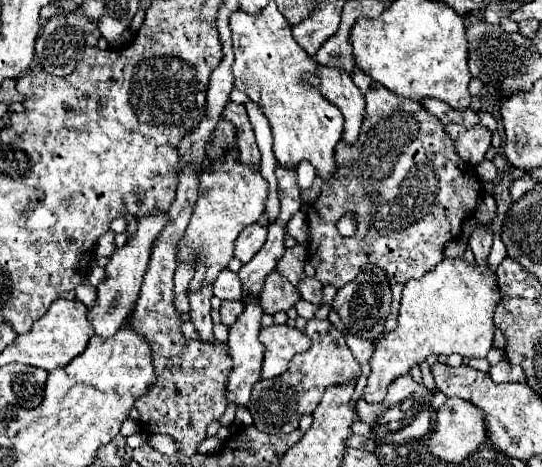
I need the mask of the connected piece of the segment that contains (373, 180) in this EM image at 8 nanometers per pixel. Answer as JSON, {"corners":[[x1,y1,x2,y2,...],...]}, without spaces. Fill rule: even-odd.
{"corners":[[354,71,352,81,366,97,366,115,362,121,362,141,358,143,358,149,362,153,362,147,368,145,368,153,364,157,354,157,352,151,356,153,356,149,346,147,342,141,336,147,336,171,324,181,320,197,308,207,308,263,316,269,316,277,324,285,330,283,336,289,350,283,370,263,380,265,388,273,388,283,392,289,392,313,388,315,384,327,384,333,388,333,396,329,404,285,410,279,420,279,424,273,428,273,442,259,444,245,460,237,462,223,474,213,478,197,482,195,482,185,472,167,464,163,460,155,456,155,456,147,450,135,444,131,440,119,430,115,420,103,412,103,412,99,400,99,400,95,384,91,384,87,380,87,380,83,372,83,364,71],[348,211,358,215,358,231,354,237,342,237,336,231,336,219]]}

